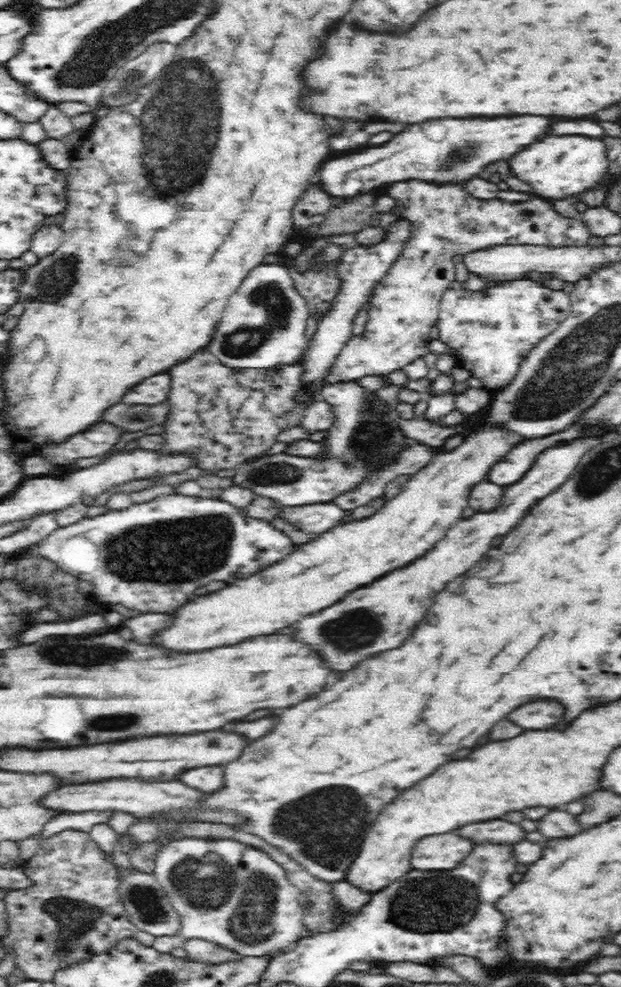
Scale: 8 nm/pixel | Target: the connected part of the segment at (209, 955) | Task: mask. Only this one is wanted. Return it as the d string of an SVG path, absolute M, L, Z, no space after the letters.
M188 939L182 947L188 959L199 963L222 964L243 959L236 951L207 940Z

